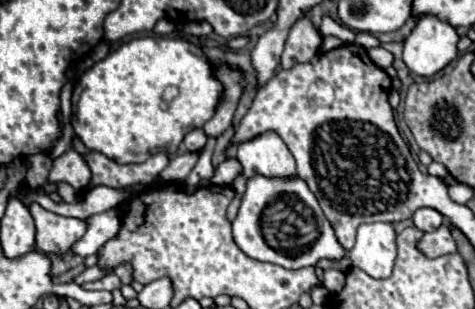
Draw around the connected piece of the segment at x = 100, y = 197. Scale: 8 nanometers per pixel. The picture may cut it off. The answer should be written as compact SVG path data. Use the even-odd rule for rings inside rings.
M96 186L96 188L92 188L90 192L82 194L80 200L76 200L74 204L68 204L68 202L56 204L56 202L52 202L46 194L38 196L36 202L38 202L42 208L52 210L52 212L56 212L56 214L60 214L60 216L74 216L74 218L86 220L86 218L92 216L92 214L102 214L102 212L106 212L106 210L112 210L112 208L120 206L130 192L132 192L132 190L112 190L112 188L106 188L106 186Z

